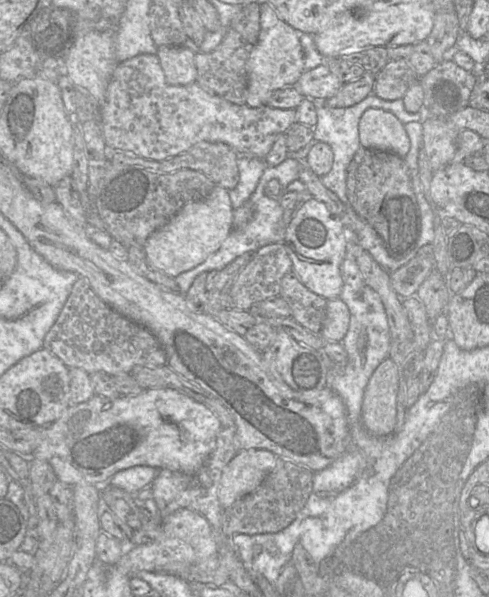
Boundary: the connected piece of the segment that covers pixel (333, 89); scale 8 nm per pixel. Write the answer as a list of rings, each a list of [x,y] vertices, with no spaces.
[[[326,64],[311,70],[304,70],[296,87],[304,98],[327,100],[336,94],[343,83],[332,73]]]

